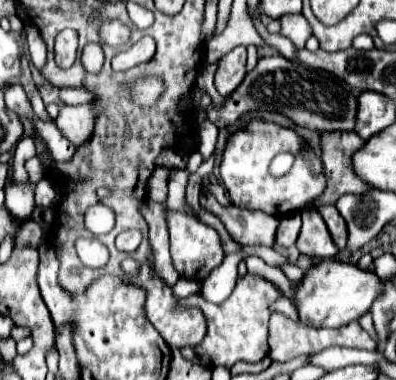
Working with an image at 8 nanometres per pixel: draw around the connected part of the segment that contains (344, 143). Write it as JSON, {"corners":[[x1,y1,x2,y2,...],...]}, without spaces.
{"corners":[[353,131,321,133,321,159,327,187,323,195,319,195,313,203,305,205,305,209,315,209,319,205,333,205,343,193,359,195,371,189,355,175,351,163,351,155,361,147,361,143,363,139,359,139,359,135,355,135]]}

